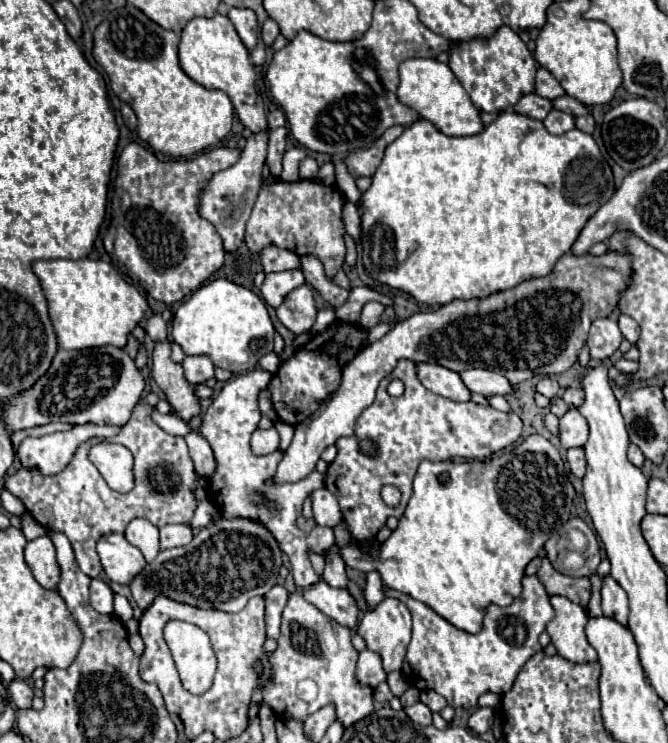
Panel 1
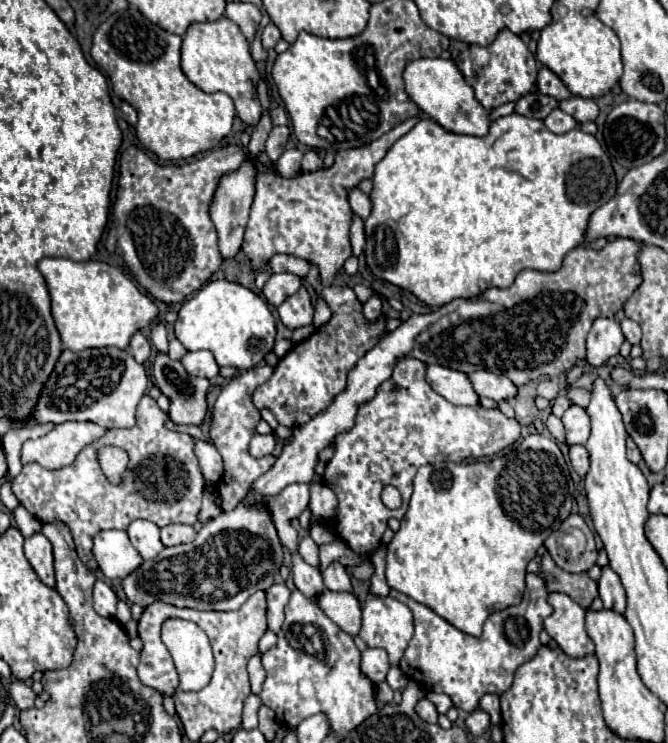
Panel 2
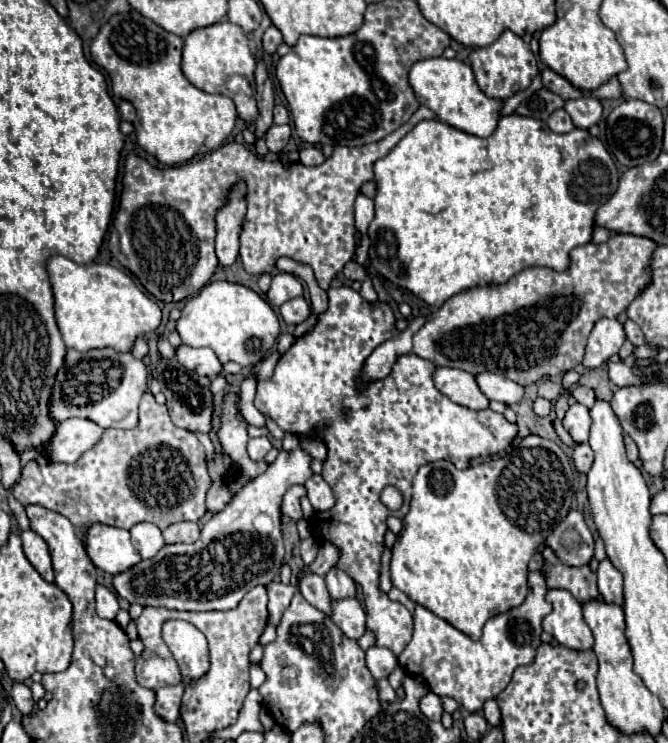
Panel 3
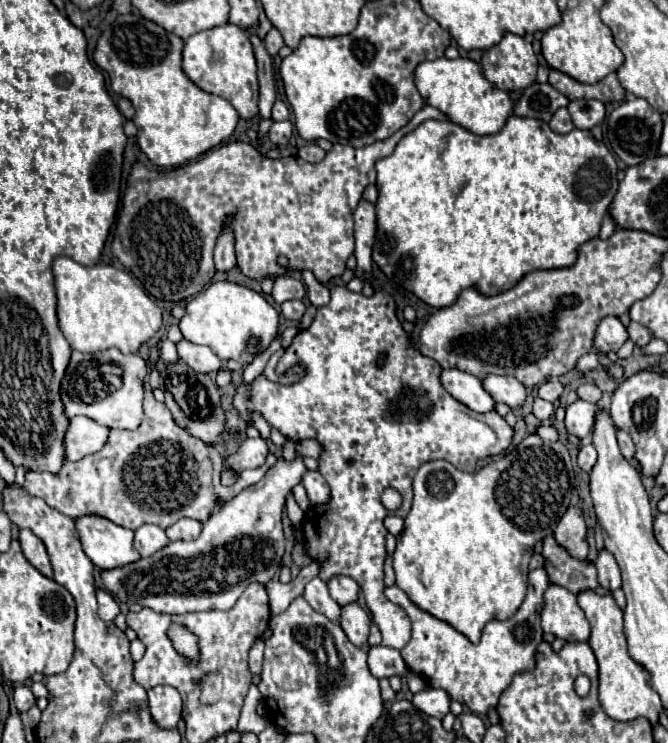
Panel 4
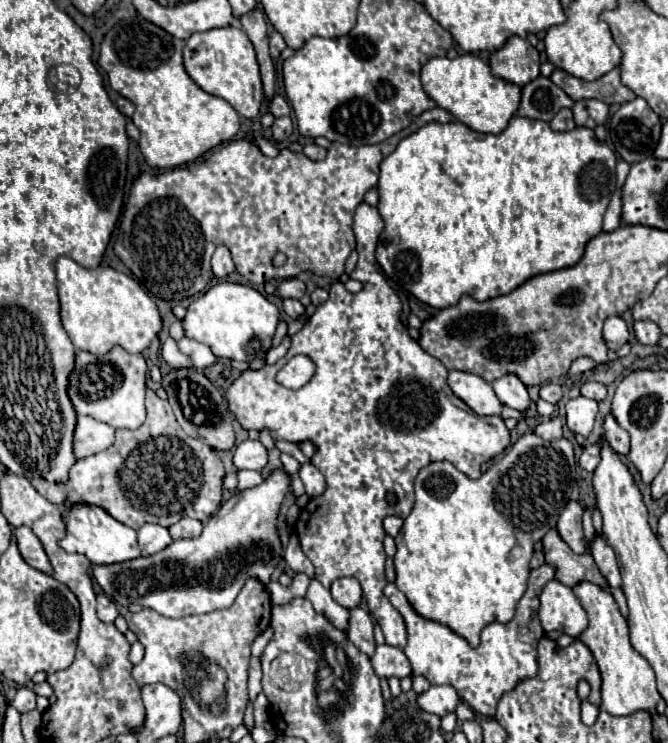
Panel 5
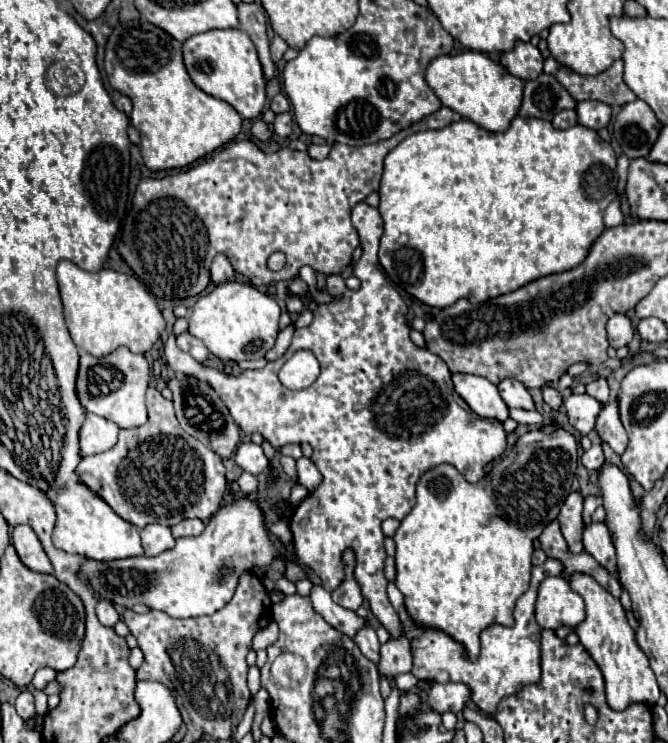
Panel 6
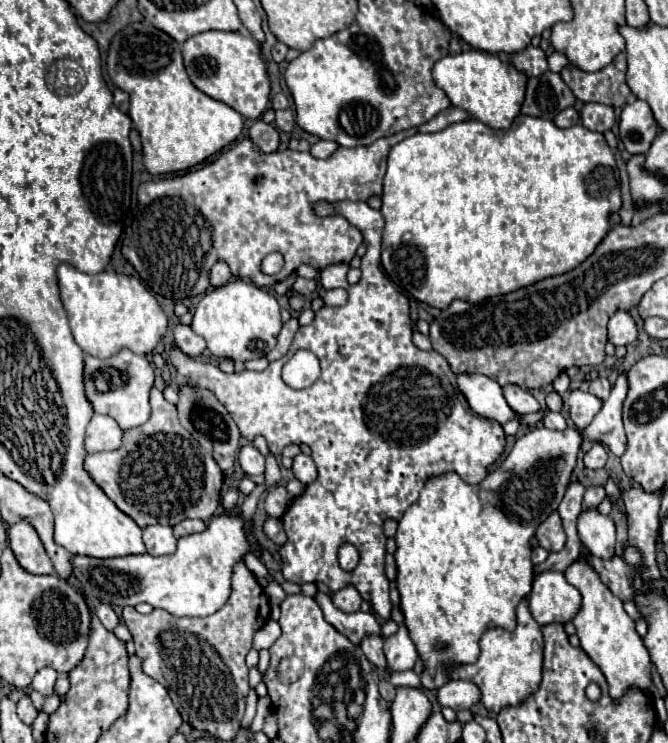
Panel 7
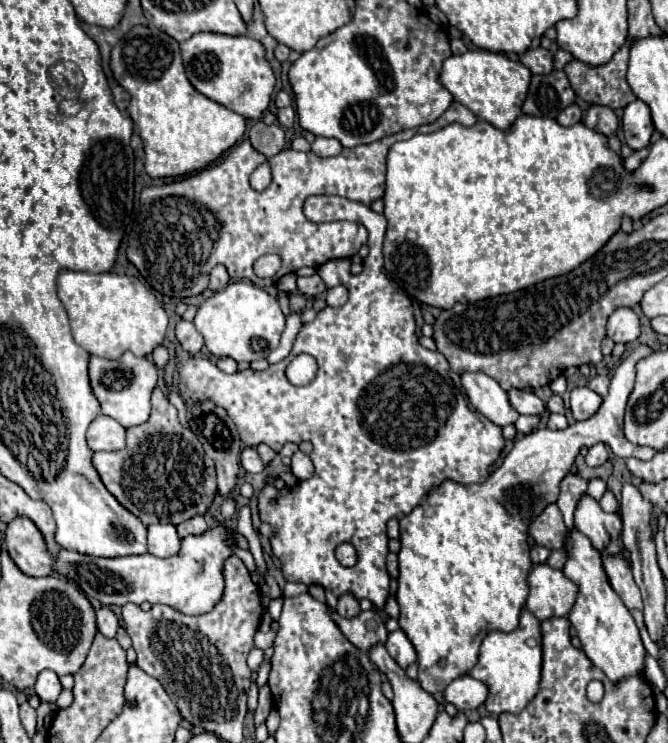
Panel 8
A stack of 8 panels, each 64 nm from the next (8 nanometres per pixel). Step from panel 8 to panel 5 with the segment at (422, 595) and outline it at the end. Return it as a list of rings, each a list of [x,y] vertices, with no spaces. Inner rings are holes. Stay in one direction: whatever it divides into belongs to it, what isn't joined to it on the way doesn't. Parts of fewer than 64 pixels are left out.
[[[606,416],[604,424],[602,424],[602,430],[604,430],[604,436],[608,436],[608,442],[616,448],[618,454],[626,456],[628,450],[630,450],[630,436],[628,432],[624,432],[624,428],[620,428],[614,420],[614,416]],[[534,432],[522,436],[476,480],[456,470],[450,462],[424,466],[414,480],[416,500],[396,536],[398,550],[394,556],[396,586],[406,594],[412,608],[424,618],[446,624],[472,646],[480,644],[480,632],[490,622],[512,620],[516,604],[526,592],[534,544],[556,526],[570,500],[572,486],[568,470],[574,470],[574,466],[572,444],[566,438],[546,442]]]

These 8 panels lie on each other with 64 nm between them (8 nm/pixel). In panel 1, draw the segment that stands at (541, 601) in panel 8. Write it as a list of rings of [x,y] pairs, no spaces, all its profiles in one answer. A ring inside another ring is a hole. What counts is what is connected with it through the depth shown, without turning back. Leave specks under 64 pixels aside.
[[[552,596],[550,604],[556,610],[556,616],[548,624],[548,636],[552,638],[556,654],[576,664],[596,662],[596,650],[588,644],[584,634],[588,622],[586,610],[564,596]]]

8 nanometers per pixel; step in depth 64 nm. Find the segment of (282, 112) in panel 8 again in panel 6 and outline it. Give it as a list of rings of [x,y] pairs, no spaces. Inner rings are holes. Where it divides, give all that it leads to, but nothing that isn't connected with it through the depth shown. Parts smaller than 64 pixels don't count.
[[[288,112],[278,114],[276,120],[274,120],[274,124],[272,124],[272,128],[274,128],[274,134],[276,134],[276,136],[288,138],[288,136],[292,134],[292,116],[290,116]]]

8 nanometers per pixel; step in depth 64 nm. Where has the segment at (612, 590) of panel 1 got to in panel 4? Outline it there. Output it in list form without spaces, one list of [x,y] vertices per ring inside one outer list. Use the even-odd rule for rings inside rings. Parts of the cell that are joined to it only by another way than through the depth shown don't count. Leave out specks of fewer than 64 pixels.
[[[608,550],[598,552],[598,560],[596,560],[596,568],[598,568],[598,582],[602,588],[606,590],[618,590],[622,580],[620,580],[620,568],[614,560],[614,556]]]

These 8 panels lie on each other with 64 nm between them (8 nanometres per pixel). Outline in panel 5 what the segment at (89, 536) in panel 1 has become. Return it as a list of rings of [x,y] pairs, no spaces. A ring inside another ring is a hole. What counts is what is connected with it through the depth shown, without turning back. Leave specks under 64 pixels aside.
[[[146,390],[146,412],[146,422],[140,428],[116,430],[112,446],[76,460],[66,482],[56,484],[46,478],[30,478],[32,486],[56,506],[100,506],[134,530],[146,522],[168,528],[184,516],[206,524],[222,500],[224,466],[218,454],[204,442],[190,438],[172,416],[170,404],[160,400],[154,390]]]

